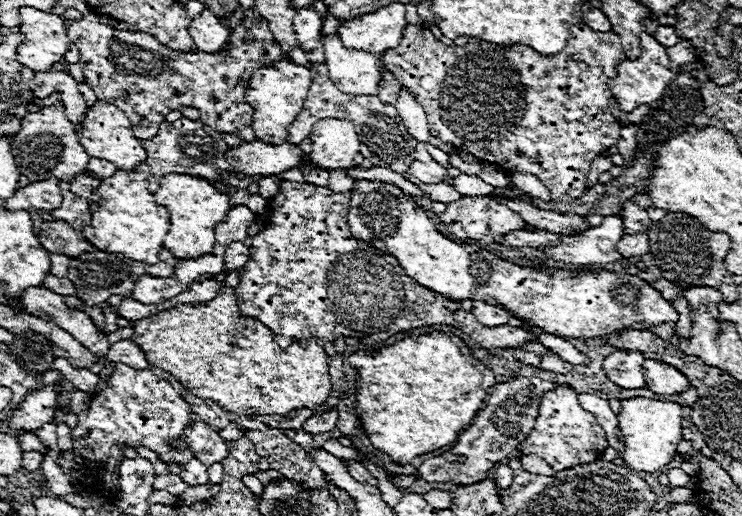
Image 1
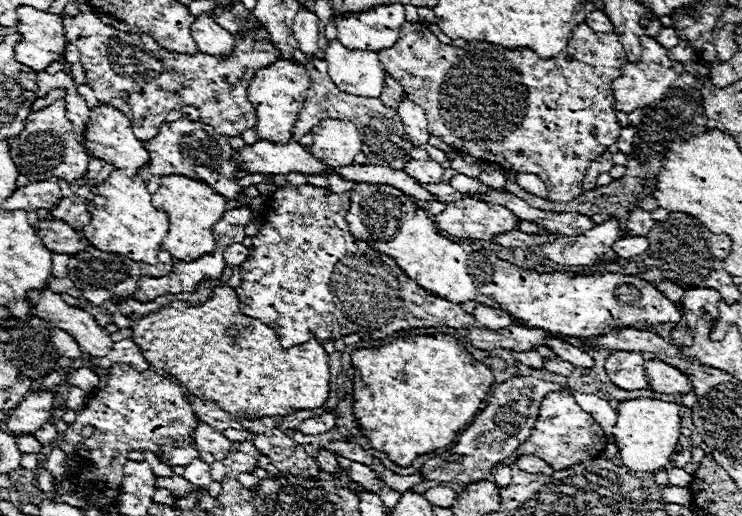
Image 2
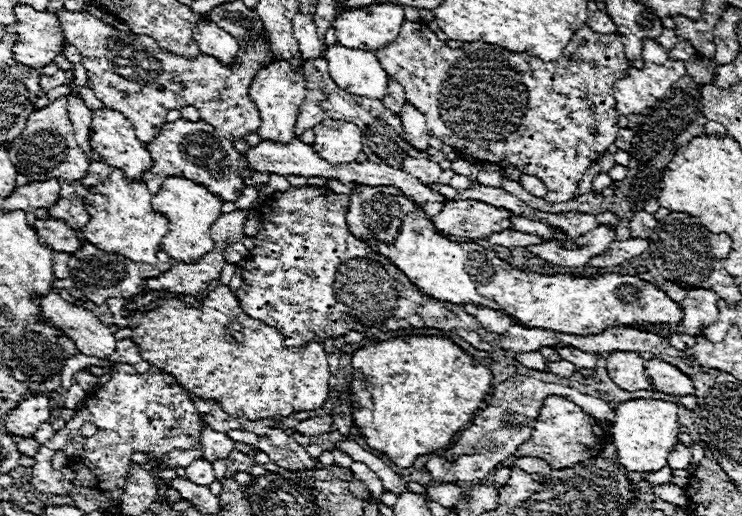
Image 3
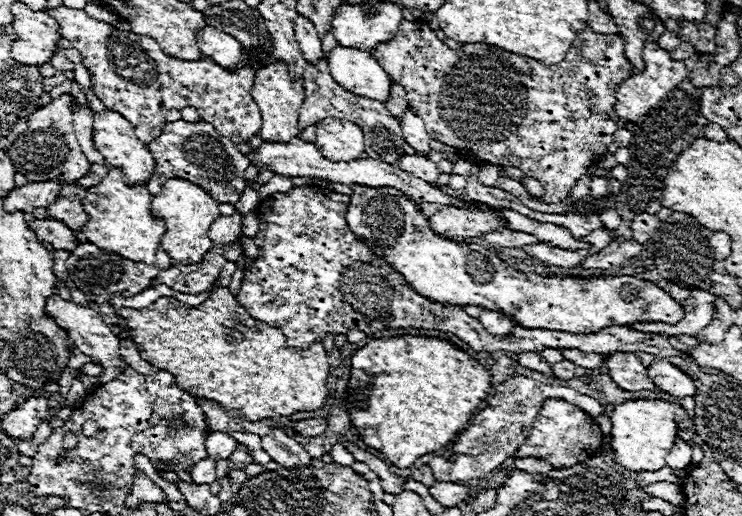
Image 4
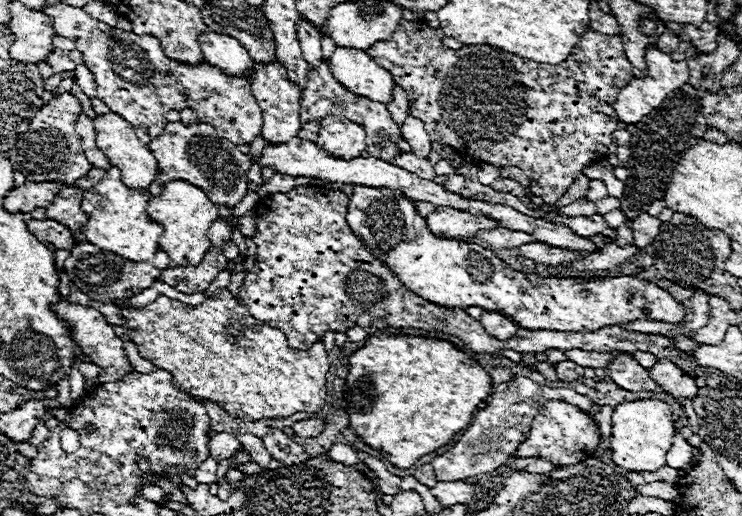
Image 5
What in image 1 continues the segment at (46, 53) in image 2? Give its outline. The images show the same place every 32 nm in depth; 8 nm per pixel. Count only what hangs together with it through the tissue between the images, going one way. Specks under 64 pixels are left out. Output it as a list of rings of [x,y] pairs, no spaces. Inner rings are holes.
[[[32,8],[20,10],[20,18],[20,32],[26,36],[26,42],[18,46],[16,60],[34,72],[46,72],[62,62],[70,48],[64,20]]]

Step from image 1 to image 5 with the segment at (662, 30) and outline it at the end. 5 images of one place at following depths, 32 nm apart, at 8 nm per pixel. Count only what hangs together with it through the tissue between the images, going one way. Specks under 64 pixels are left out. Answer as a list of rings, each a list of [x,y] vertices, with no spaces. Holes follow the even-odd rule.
[[[665,32],[660,36],[657,42],[657,47],[663,52],[671,54],[674,50],[676,50],[676,48],[678,48],[679,43],[680,39],[677,35],[672,32]]]

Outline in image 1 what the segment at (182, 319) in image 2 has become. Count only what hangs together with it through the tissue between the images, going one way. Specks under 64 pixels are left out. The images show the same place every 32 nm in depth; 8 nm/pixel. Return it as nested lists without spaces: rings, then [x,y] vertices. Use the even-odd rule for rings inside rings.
[[[224,286],[216,298],[202,304],[180,304],[170,310],[162,310],[154,316],[132,322],[132,340],[144,350],[150,366],[156,366],[172,374],[194,396],[218,402],[224,410],[238,416],[262,416],[262,414],[288,414],[298,408],[322,406],[330,392],[332,380],[328,374],[328,356],[316,340],[292,342],[288,348],[280,348],[272,340],[272,332],[252,318],[238,312],[234,288]]]

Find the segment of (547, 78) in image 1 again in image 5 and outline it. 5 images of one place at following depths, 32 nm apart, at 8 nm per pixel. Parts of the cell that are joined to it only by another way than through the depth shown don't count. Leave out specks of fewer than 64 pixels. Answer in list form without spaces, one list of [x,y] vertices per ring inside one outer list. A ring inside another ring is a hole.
[[[400,20],[392,38],[376,42],[376,46],[366,52],[372,54],[380,66],[390,70],[396,84],[410,92],[410,112],[424,122],[424,128],[434,142],[452,146],[462,154],[496,168],[516,166],[524,170],[528,178],[544,188],[544,202],[554,204],[566,194],[584,168],[606,158],[608,146],[612,144],[612,132],[618,130],[618,116],[612,104],[616,102],[620,88],[632,80],[632,64],[624,54],[620,36],[606,36],[588,28],[576,44],[578,48],[574,48],[564,62],[544,66],[542,62],[524,60],[492,46],[464,46],[464,52],[458,50],[456,54],[456,50],[450,50],[440,42],[436,30],[428,24]]]

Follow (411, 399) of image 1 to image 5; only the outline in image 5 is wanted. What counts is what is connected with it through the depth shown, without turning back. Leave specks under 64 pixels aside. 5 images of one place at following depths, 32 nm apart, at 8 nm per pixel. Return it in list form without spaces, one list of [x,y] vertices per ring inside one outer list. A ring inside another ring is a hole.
[[[380,334],[380,336],[370,338],[370,340],[366,342],[366,346],[362,346],[360,350],[356,350],[356,352],[350,356],[350,374],[348,374],[348,378],[346,378],[346,412],[348,412],[348,416],[350,416],[350,428],[354,430],[356,436],[360,436],[360,440],[362,440],[364,444],[368,444],[368,446],[380,450],[380,452],[384,454],[384,458],[386,458],[390,464],[394,464],[396,468],[410,468],[410,466],[414,466],[414,462],[416,462],[418,458],[422,458],[422,456],[428,454],[428,452],[438,450],[438,448],[444,446],[444,444],[448,444],[448,442],[456,436],[456,432],[464,430],[464,428],[470,424],[474,412],[478,410],[478,404],[484,402],[484,398],[486,398],[490,392],[492,392],[492,382],[490,382],[488,372],[486,372],[474,358],[470,358],[468,354],[464,354],[462,350],[458,350],[454,344],[450,344],[450,342],[446,342],[446,340],[436,340],[436,338],[384,336],[384,334]]]

